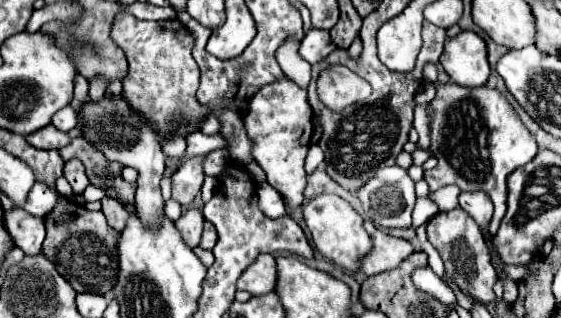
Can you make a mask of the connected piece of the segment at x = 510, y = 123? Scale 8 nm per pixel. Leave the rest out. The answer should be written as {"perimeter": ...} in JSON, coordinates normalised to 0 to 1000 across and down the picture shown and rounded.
{"perimeter":[[[809,261],[781,267],[777,280],[781,292],[766,324],[766,469],[781,500],[781,519],[766,538],[756,538],[756,563],[770,601],[781,601],[795,582],[813,582],[820,601],[870,607],[881,638],[873,739],[884,739],[902,670],[902,563],[916,531],[934,525],[952,500],[959,456],[891,286],[870,274],[834,280]]]}

